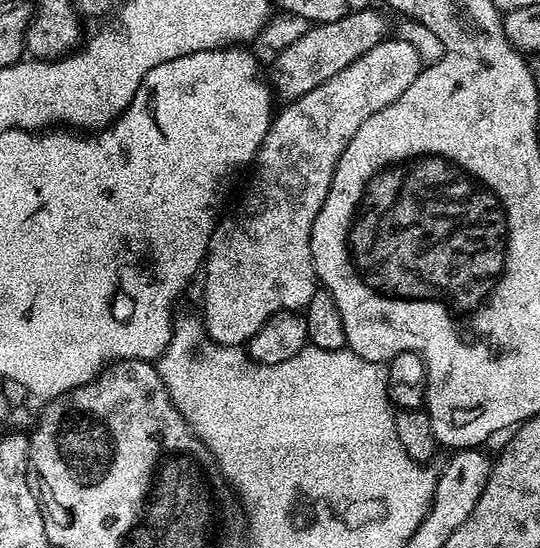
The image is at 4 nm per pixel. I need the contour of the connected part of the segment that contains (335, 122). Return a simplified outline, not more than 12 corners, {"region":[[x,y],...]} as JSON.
{"region":[[385,38],[275,113],[202,265],[213,345],[307,308],[314,218],[418,78]]}

